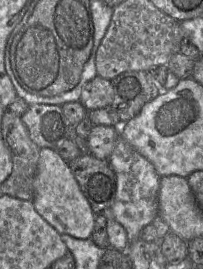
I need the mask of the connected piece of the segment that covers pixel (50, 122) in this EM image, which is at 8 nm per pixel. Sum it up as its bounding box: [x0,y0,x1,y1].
[21,104,77,148]

